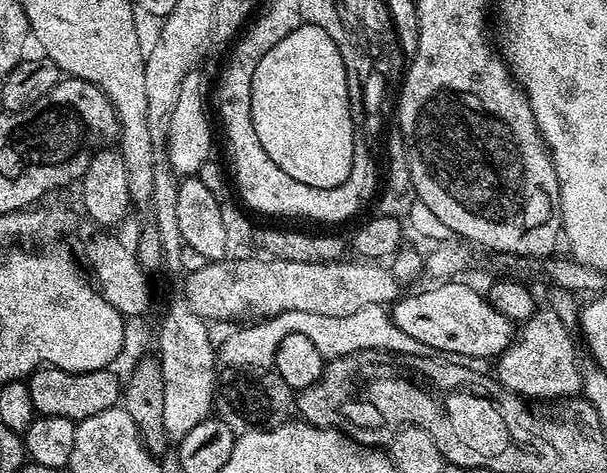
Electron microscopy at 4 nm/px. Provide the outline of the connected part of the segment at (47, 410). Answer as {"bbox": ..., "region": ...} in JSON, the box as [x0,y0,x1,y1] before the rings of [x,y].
{"bbox":[26,365,122,421],"region":[[[47,365],[38,368],[26,380],[37,416],[66,417],[79,421],[117,406],[122,399],[122,379],[121,376],[119,379],[114,372],[115,370],[105,369],[70,373]]]}

